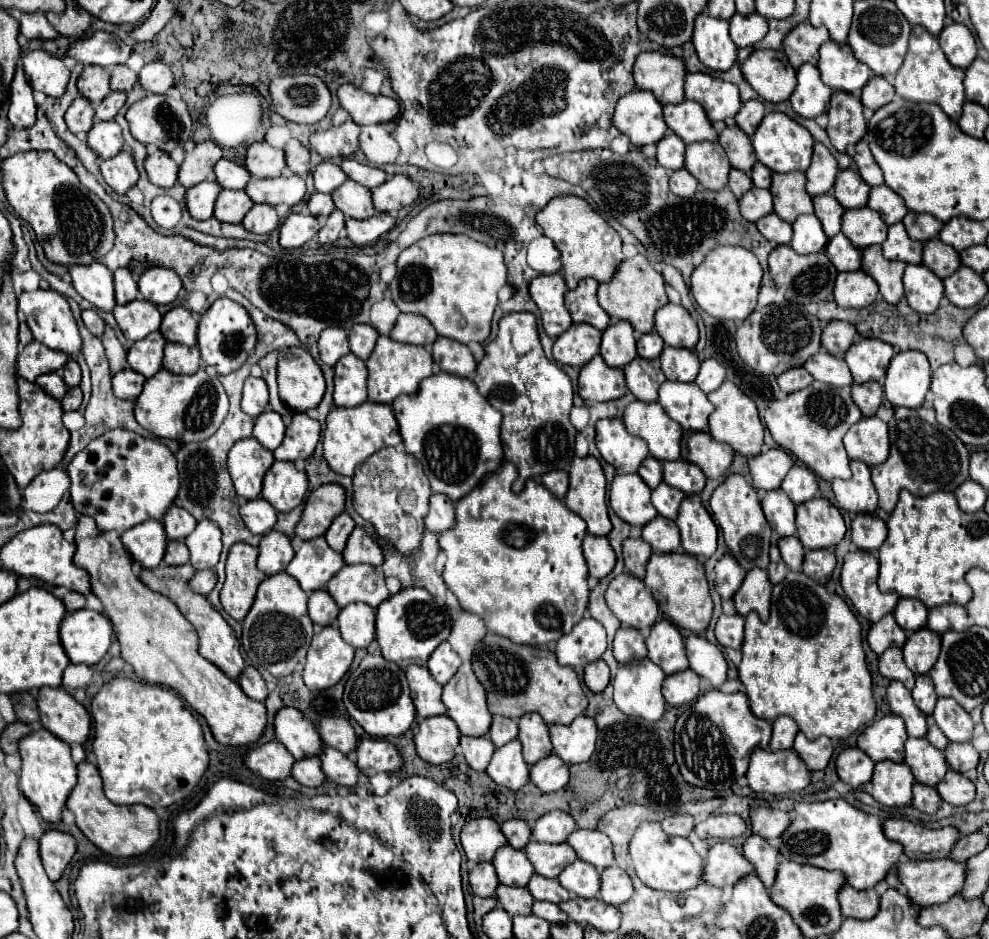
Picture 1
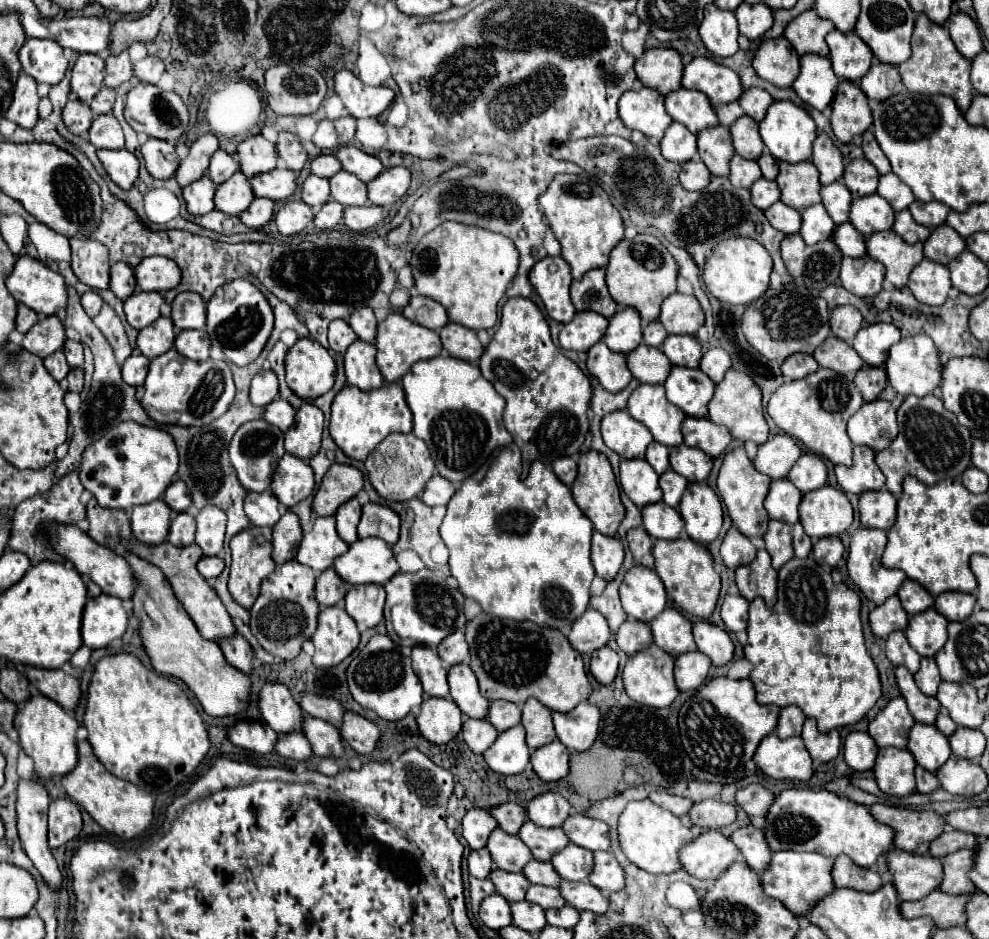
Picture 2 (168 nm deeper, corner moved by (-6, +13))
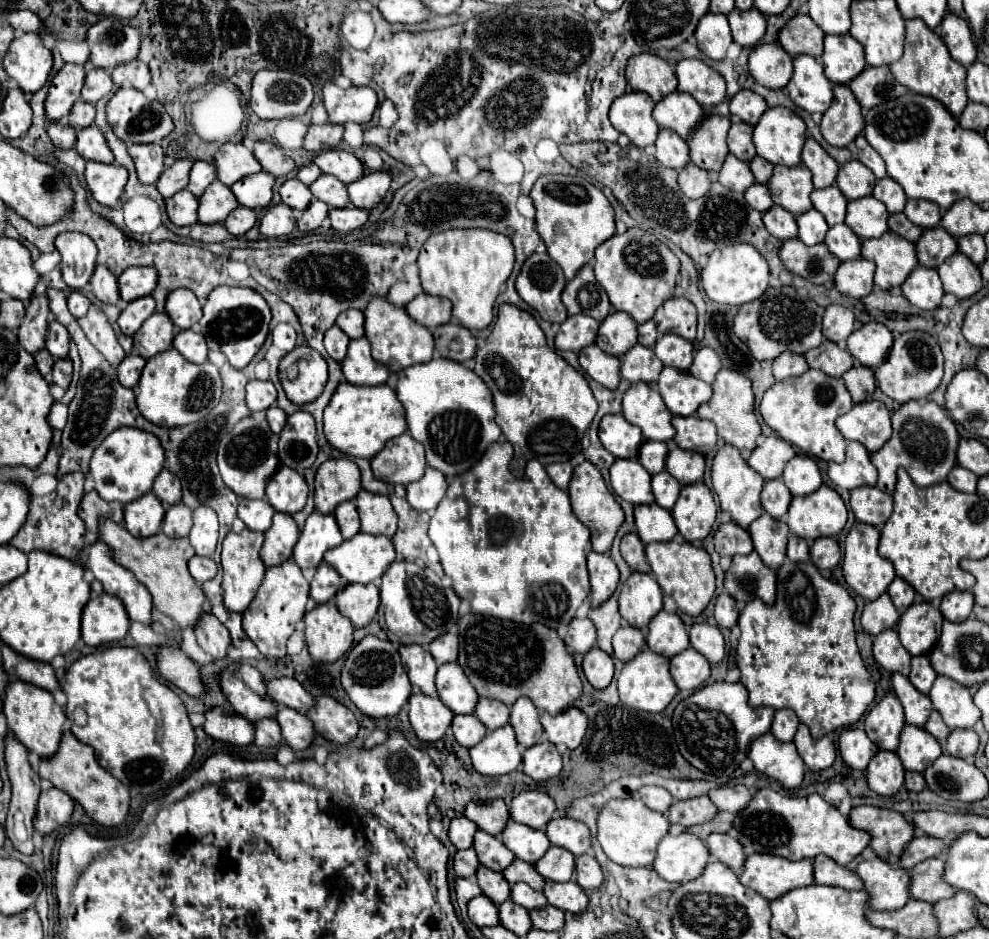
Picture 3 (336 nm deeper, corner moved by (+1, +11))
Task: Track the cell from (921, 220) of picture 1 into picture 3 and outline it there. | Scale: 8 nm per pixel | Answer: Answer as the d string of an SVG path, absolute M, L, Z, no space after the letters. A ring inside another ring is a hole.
M909 199L907 205L905 205L905 211L907 219L923 229L931 229L931 227L937 227L939 221L941 221L941 207L933 201L925 201L925 199Z

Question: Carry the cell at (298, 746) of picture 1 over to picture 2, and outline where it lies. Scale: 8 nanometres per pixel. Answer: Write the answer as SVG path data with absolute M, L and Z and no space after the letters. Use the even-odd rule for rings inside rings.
M268 683L260 691L260 713L262 719L278 733L302 731L306 717L292 693L278 683Z

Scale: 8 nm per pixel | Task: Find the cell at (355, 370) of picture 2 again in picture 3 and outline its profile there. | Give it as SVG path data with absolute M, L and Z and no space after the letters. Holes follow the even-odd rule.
M365 337L349 343L349 353L341 365L345 379L353 385L381 385L389 377L389 367L373 361L371 345Z

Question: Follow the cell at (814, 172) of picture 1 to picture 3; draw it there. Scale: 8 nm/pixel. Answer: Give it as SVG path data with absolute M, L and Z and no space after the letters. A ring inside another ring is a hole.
M811 137L807 139L807 143L803 147L801 159L809 167L809 171L813 173L815 189L825 189L825 187L835 183L835 177L837 177L837 171L839 171L835 159Z

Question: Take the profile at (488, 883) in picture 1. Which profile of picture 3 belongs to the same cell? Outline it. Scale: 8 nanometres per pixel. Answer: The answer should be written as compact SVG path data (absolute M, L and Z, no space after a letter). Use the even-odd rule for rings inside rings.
M465 849L465 851L455 853L453 869L459 877L473 877L477 867L479 867L479 859L477 859L477 853L473 849Z

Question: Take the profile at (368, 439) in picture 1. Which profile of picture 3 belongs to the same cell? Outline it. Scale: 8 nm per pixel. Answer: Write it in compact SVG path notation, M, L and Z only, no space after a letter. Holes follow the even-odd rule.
M343 379L337 385L329 405L325 407L323 431L329 443L339 451L351 457L371 459L385 447L389 439L399 437L407 431L405 409L397 399L395 389L391 389L389 385L377 385L377 387L351 385L349 381Z

